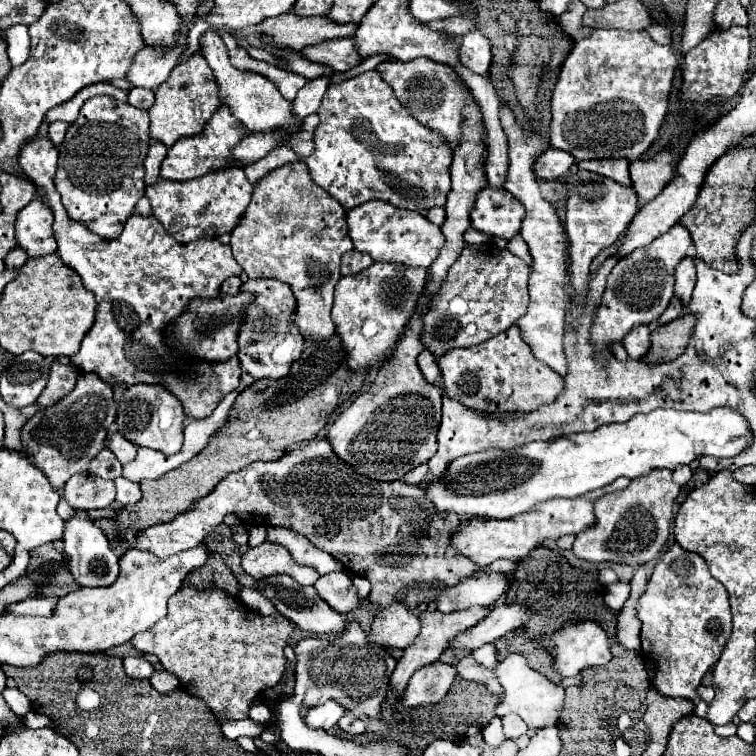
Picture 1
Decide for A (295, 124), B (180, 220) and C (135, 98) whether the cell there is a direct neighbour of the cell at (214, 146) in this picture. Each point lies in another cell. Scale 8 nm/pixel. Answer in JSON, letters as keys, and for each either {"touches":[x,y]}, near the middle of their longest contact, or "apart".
{"A":{"touches":[236,118]},"B":{"touches":[193,178]},"C":"apart"}

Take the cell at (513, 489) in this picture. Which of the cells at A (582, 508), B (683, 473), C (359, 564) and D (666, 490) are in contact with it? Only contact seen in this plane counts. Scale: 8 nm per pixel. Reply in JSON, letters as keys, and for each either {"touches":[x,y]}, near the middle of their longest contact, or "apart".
{"A":{"touches":[546,500]},"B":{"touches":[679,465]},"C":{"touches":[437,509]},"D":{"touches":[651,471]}}

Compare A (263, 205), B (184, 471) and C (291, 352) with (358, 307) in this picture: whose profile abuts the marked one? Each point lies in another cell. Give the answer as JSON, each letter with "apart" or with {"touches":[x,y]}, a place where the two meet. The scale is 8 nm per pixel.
{"A":{"touches":[332,306]},"B":{"touches":[346,356]},"C":"apart"}

